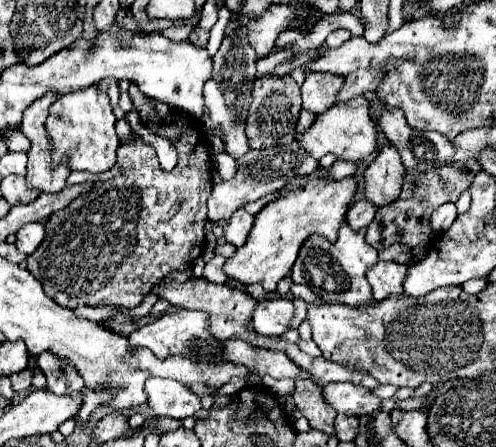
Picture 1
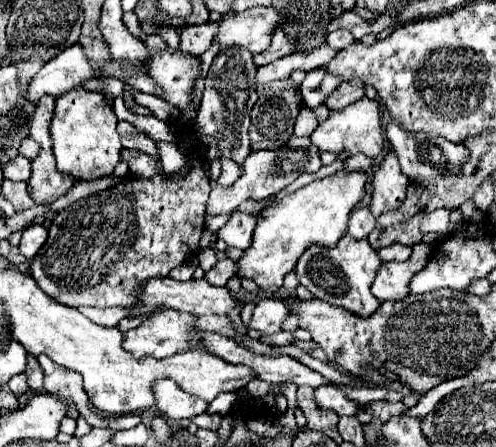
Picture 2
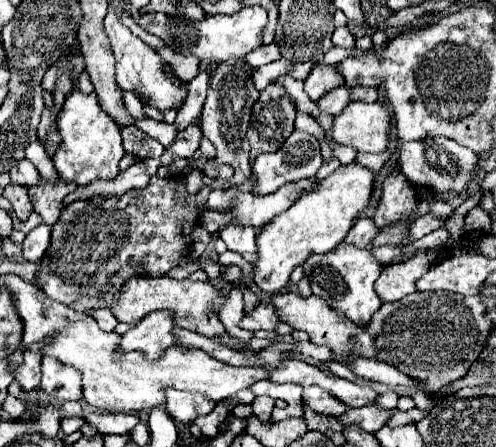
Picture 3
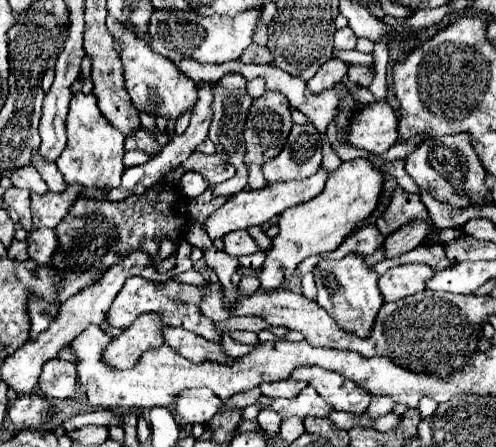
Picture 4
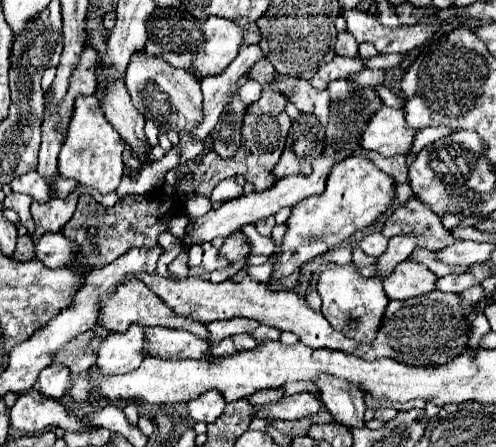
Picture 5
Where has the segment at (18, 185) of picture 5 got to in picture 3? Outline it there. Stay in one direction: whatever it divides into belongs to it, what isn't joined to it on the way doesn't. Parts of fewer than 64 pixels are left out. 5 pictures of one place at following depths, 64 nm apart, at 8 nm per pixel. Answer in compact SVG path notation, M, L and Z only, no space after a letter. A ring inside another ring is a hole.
M22 160L22 164L16 164L16 168L10 170L10 178L12 178L12 184L20 184L28 188L40 182L40 174L36 172L34 164L28 160Z

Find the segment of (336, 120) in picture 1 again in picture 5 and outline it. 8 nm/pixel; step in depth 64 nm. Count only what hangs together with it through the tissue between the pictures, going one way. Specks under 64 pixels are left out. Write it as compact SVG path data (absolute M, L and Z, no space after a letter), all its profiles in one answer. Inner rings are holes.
M382 108L372 116L360 146L364 150L376 150L382 156L406 156L412 148L416 130L406 126L404 110Z

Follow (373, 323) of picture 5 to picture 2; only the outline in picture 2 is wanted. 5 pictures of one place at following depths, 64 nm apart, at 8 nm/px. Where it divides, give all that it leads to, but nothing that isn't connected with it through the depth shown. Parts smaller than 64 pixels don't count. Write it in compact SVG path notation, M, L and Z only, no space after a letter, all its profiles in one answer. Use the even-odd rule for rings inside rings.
M346 234L340 238L340 242L334 248L320 248L320 246L308 248L304 256L300 256L298 260L296 274L300 284L304 284L314 298L326 300L360 318L366 318L372 312L376 312L376 308L380 306L376 296L370 292L370 286L376 278L380 264L382 262L376 250L372 250L372 246L366 240L352 240Z

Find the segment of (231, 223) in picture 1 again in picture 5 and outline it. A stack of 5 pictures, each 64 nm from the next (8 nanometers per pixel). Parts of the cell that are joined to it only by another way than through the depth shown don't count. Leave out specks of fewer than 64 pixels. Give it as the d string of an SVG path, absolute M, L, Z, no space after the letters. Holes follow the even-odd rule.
M232 234L232 236L228 236L228 238L224 240L224 244L222 244L222 248L220 248L218 254L224 256L224 258L232 264L232 262L248 256L248 254L250 254L250 248L252 248L250 242L244 242L240 234Z

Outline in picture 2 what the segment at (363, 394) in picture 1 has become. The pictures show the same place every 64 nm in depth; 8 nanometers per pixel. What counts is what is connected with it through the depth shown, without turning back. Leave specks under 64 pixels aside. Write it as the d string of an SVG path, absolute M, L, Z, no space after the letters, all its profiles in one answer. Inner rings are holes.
M320 386L314 390L314 400L318 408L334 410L338 416L354 416L358 412L356 404L348 404L348 400L344 400L344 392L340 392L340 388Z

